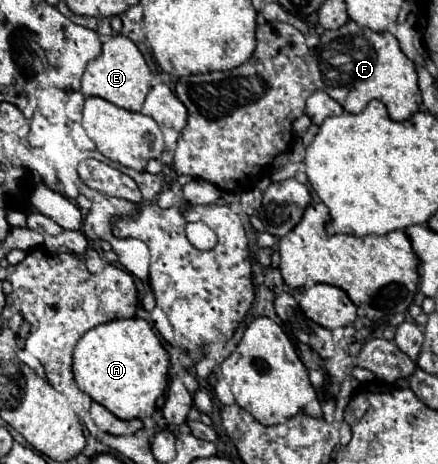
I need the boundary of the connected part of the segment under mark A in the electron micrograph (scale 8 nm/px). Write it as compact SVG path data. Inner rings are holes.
M113 319L89 329L75 345L73 353L73 377L79 389L89 395L93 401L109 409L115 417L121 419L143 419L155 411L155 399L163 393L167 385L167 351L163 349L161 341L153 333L153 327L145 319Z

